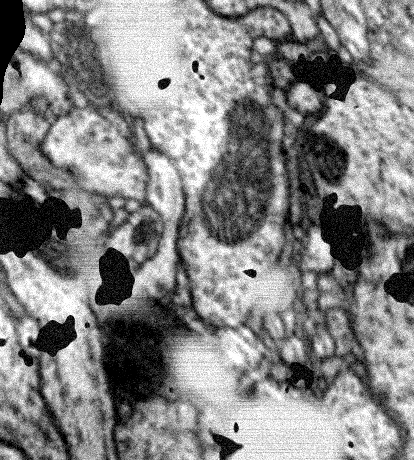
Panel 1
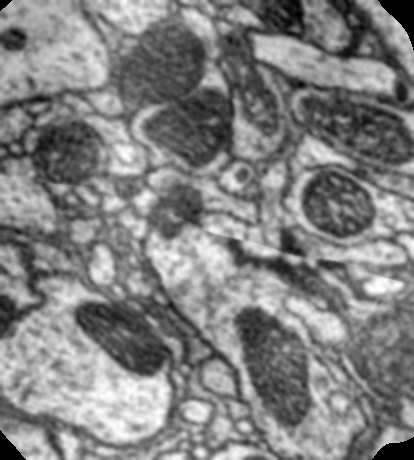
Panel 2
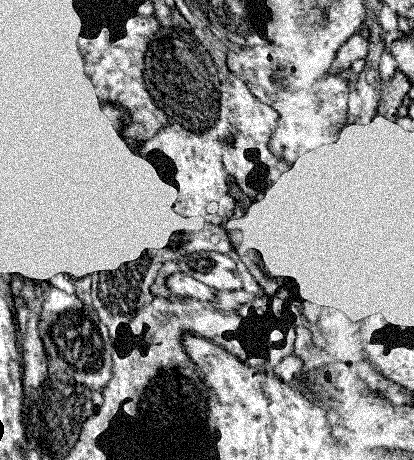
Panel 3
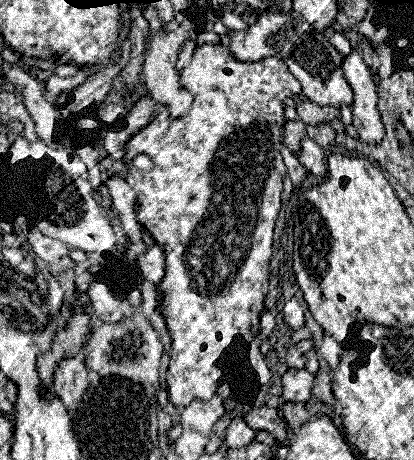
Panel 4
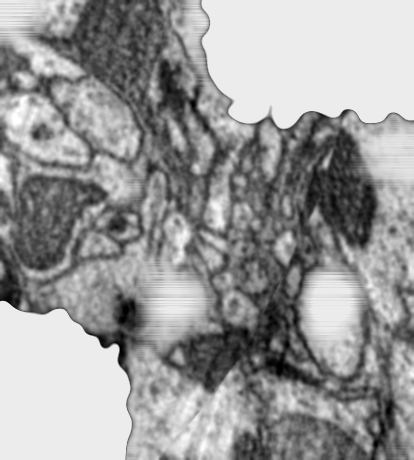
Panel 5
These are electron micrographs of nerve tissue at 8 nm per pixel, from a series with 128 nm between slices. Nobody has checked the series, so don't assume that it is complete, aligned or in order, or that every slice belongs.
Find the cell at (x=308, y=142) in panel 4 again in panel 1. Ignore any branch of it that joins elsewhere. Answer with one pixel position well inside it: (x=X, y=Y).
(x=301, y=97)

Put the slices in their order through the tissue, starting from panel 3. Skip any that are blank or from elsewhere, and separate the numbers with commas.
3, 5, 2, 4, 1

